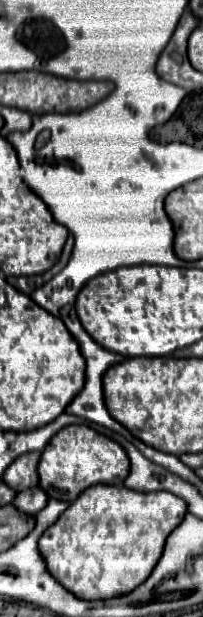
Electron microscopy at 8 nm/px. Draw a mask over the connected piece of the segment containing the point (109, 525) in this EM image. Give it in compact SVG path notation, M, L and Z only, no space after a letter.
M89 486L39 538L49 572L77 598L105 600L141 586L163 554L167 536L187 514L185 500L169 492Z

